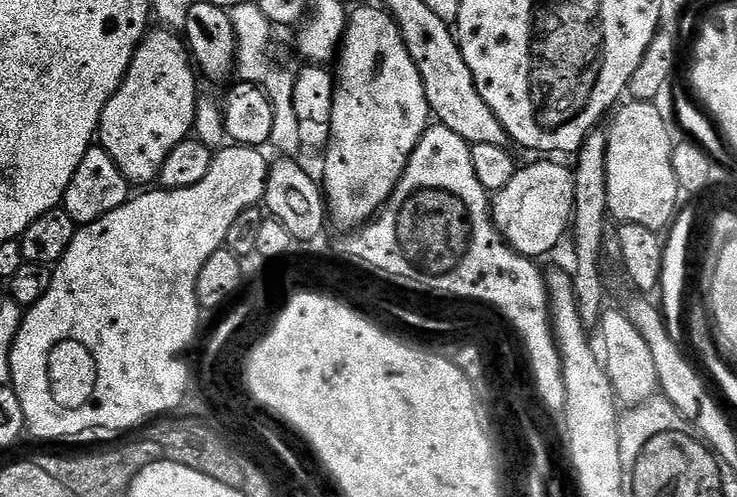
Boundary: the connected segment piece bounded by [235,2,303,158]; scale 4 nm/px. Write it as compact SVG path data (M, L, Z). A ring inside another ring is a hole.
M252 2L247 5L248 29L243 29L242 34L237 35L236 42L236 60L235 67L240 70L239 79L246 83L260 85L273 106L274 124L272 125L272 134L269 141L271 148L278 150L279 155L286 158L297 157L302 146L302 123L294 110L294 86L296 77L292 72L288 73L286 69L279 68L272 61L272 32L274 26L262 14L259 3Z

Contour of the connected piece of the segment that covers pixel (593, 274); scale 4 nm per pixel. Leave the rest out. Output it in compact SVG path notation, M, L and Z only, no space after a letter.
M597 126L582 142L579 152L575 153L574 171L574 210L572 211L572 223L570 225L570 240L576 243L576 272L571 273L574 294L578 302L580 317L585 326L592 326L599 321L601 313L606 308L604 303L604 272L600 269L602 263L602 234L610 221L608 211L608 183L606 182L606 162L608 161L608 134L603 127Z

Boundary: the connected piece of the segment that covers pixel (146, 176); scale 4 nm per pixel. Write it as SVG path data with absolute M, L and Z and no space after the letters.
M171 30L159 31L149 31L140 43L130 62L130 70L126 74L122 86L114 94L114 98L110 98L110 102L106 102L106 110L102 110L100 119L99 147L104 148L106 154L110 154L110 158L114 158L114 162L118 162L118 170L122 170L122 174L133 185L151 185L148 183L151 180L153 183L159 177L162 162L166 162L170 150L174 150L174 146L178 146L178 142L189 139L196 122L197 73L194 71L187 43Z

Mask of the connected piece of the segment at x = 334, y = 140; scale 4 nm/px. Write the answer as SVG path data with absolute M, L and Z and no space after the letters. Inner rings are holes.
M364 4L349 11L344 42L334 64L334 79L332 137L328 140L328 153L324 156L322 196L331 223L333 220L343 230L355 230L373 219L392 197L408 165L409 154L430 127L430 109L418 66L414 66L414 58L410 58L410 50L406 50L396 19L383 6L375 8L372 4Z

